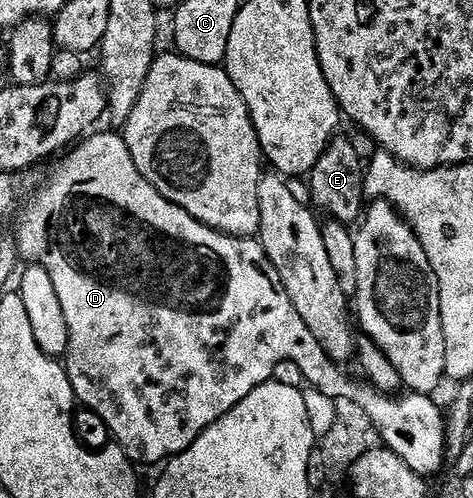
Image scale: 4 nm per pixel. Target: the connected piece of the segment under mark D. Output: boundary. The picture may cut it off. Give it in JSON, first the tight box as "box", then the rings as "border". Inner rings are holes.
{"box":[16,132,448,479],"border":[[[91,132],[67,152],[67,157],[51,171],[50,178],[35,191],[34,198],[23,207],[22,214],[18,217],[16,248],[23,262],[39,265],[44,267],[44,271],[48,271],[53,285],[56,286],[56,295],[60,295],[60,307],[64,307],[64,319],[68,323],[70,336],[64,364],[77,404],[87,405],[110,428],[110,433],[114,436],[111,438],[126,452],[127,457],[135,463],[143,461],[146,465],[154,465],[157,461],[162,463],[182,453],[207,427],[228,415],[228,411],[232,411],[232,407],[236,407],[240,399],[244,399],[256,386],[271,380],[276,363],[291,361],[296,363],[296,367],[300,367],[302,380],[309,388],[328,395],[334,401],[347,398],[358,403],[374,424],[376,431],[380,433],[383,446],[395,452],[412,471],[426,479],[432,478],[433,473],[441,467],[446,453],[448,454],[444,413],[443,410],[438,410],[437,403],[433,401],[435,398],[425,393],[410,391],[405,394],[407,397],[403,401],[397,401],[397,396],[382,393],[369,381],[357,376],[349,377],[346,374],[347,370],[336,364],[326,354],[324,347],[316,343],[312,331],[304,327],[304,319],[296,315],[296,307],[292,307],[292,299],[288,299],[288,291],[284,291],[284,283],[280,283],[276,267],[272,267],[268,255],[257,240],[230,237],[226,233],[218,233],[215,229],[200,224],[196,218],[188,215],[188,211],[164,199],[164,195],[160,195],[160,191],[156,191],[156,187],[152,187],[152,183],[148,183],[148,179],[140,175],[126,146],[125,136],[121,132],[98,132]]]}

